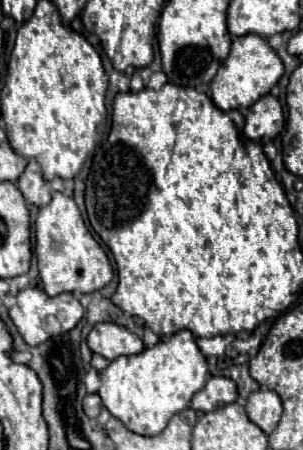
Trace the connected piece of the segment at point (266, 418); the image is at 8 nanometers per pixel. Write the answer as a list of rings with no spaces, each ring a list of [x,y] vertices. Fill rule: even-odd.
[[[256,390],[246,400],[248,418],[264,432],[272,432],[282,416],[282,400],[274,390]]]

